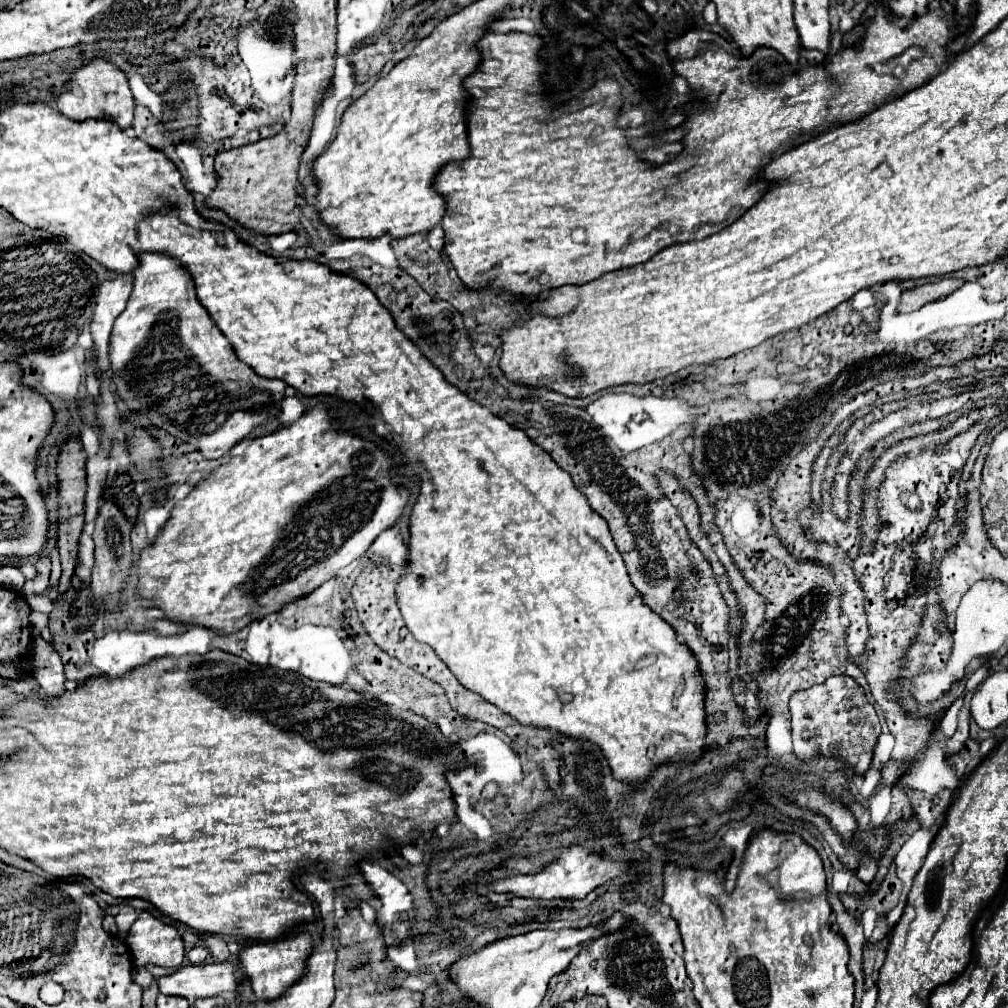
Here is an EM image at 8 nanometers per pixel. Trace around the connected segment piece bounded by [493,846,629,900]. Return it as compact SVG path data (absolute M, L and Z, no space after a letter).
M573 846L565 850L557 862L549 864L539 874L513 874L513 876L497 880L493 888L495 892L511 892L517 896L527 896L527 898L547 898L547 900L549 898L585 898L591 890L619 876L627 868L629 864L617 864L613 860L603 860L585 848Z

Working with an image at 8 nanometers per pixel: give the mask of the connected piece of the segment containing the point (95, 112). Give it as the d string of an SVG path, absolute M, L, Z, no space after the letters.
M99 58L83 66L73 74L73 80L69 80L69 88L65 94L61 94L59 112L65 114L71 120L87 120L87 118L107 118L113 120L119 128L129 128L133 122L133 96L129 90L129 82L125 74L111 62Z

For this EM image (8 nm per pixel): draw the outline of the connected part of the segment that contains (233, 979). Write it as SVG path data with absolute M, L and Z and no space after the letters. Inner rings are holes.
M229 956L225 962L213 962L213 964L189 964L181 966L177 972L159 978L159 990L169 996L183 996L189 1000L195 998L207 998L207 996L219 996L219 994L233 994L239 986L249 984L249 978L245 976L245 970L241 966L239 956ZM237 972L243 974L243 980L237 980Z

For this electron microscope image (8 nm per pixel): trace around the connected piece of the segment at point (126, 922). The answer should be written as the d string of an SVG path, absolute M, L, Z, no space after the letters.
M123 904L119 914L115 916L115 920L117 920L117 930L119 932L129 932L133 922L137 920L137 910L133 906L129 906L129 904Z

